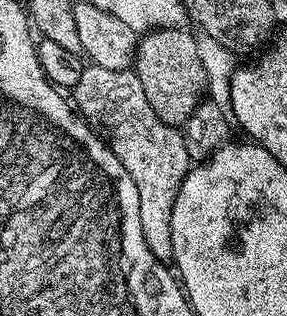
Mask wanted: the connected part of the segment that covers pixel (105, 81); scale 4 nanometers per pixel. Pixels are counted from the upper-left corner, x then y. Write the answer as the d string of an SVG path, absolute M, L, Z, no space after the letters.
M86 65L83 76L79 76L79 84L71 87L71 102L89 127L105 139L106 146L121 161L123 168L127 168L131 180L135 180L135 188L139 188L139 222L143 224L143 238L154 256L168 263L173 256L171 214L179 188L191 169L184 133L176 126L163 124L163 120L155 116L155 108L147 104L143 84L139 84L132 69L112 70Z

